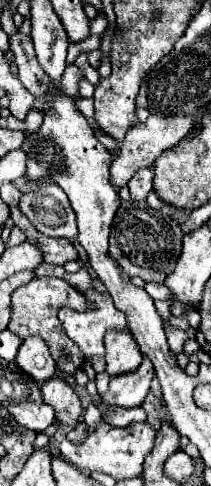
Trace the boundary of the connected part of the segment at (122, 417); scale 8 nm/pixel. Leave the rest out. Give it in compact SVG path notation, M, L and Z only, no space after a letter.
M100 394L90 396L92 404L102 412L102 420L112 426L128 426L132 422L144 422L146 414L142 408L120 408L120 406L104 406L100 402Z

